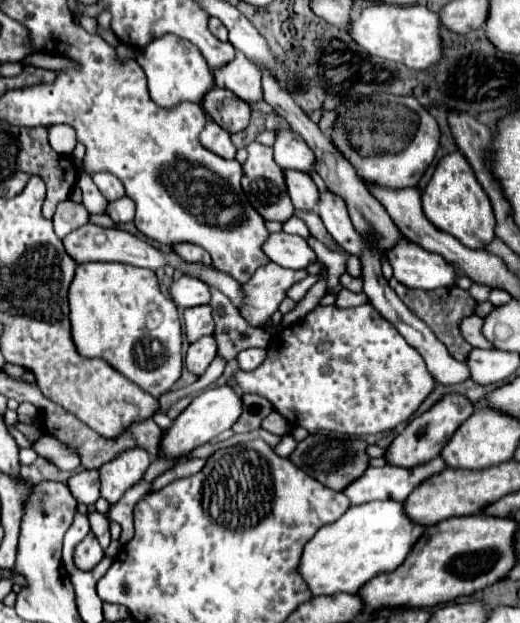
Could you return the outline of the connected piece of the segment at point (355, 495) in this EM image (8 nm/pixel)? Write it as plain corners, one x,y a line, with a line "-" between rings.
437,457
431,465
423,465
423,469
395,469
395,467
369,467
363,477
355,479
345,487
345,495
351,505
361,505
369,501
403,501
411,487
415,487
421,479
427,479
445,469
443,459

